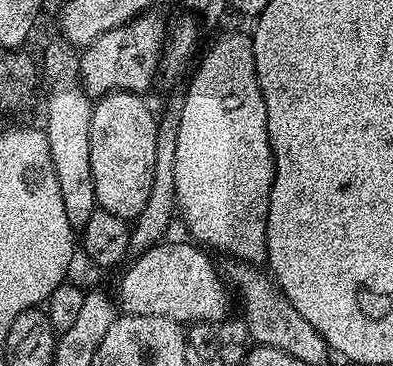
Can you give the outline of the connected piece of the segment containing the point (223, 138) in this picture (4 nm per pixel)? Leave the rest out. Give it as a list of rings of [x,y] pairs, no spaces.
[[[248,32],[229,33],[207,49],[204,50],[205,58],[204,53],[200,58],[201,66],[189,90],[183,93],[185,102],[175,151],[179,217],[185,220],[188,236],[194,242],[210,250],[218,249],[233,261],[261,263],[267,255],[267,207],[273,186],[273,152],[267,135],[267,111],[255,71],[253,38]]]

